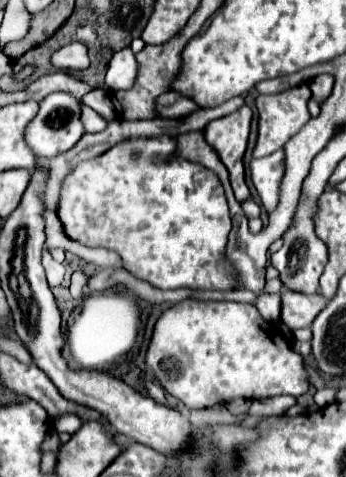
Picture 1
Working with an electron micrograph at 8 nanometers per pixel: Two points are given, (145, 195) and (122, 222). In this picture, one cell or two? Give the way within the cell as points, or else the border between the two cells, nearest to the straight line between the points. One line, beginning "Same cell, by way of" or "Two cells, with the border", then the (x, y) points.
Same cell, by way of (127, 209)

